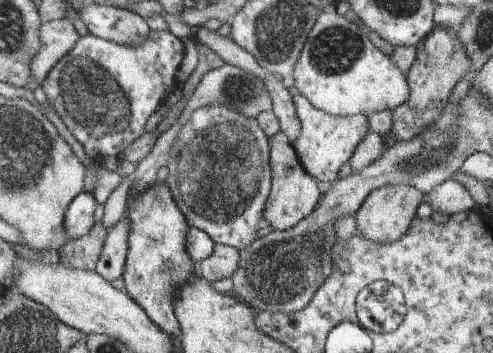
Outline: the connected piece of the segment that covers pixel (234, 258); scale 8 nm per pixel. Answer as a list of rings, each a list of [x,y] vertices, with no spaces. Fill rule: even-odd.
[[[217,242],[213,254],[200,264],[202,276],[210,282],[232,278],[240,267],[241,253],[238,248]]]

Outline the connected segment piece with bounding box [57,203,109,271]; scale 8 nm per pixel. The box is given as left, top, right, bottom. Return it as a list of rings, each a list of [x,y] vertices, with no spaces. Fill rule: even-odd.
[[[98,203],[95,208],[96,225],[87,236],[70,239],[57,249],[58,255],[69,266],[90,271],[96,270],[109,236],[108,230],[105,230],[105,226],[101,223],[103,208],[103,204]]]

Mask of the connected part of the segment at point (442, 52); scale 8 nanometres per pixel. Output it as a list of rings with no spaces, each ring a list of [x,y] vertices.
[[[435,25],[433,32],[416,46],[416,59],[409,67],[407,78],[409,97],[392,109],[392,132],[400,141],[409,141],[415,135],[422,135],[444,110],[451,88],[462,77],[468,76],[472,66],[464,51],[457,32],[443,25]]]

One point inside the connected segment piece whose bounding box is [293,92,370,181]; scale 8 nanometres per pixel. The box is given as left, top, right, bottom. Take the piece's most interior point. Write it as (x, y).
(327, 141)

